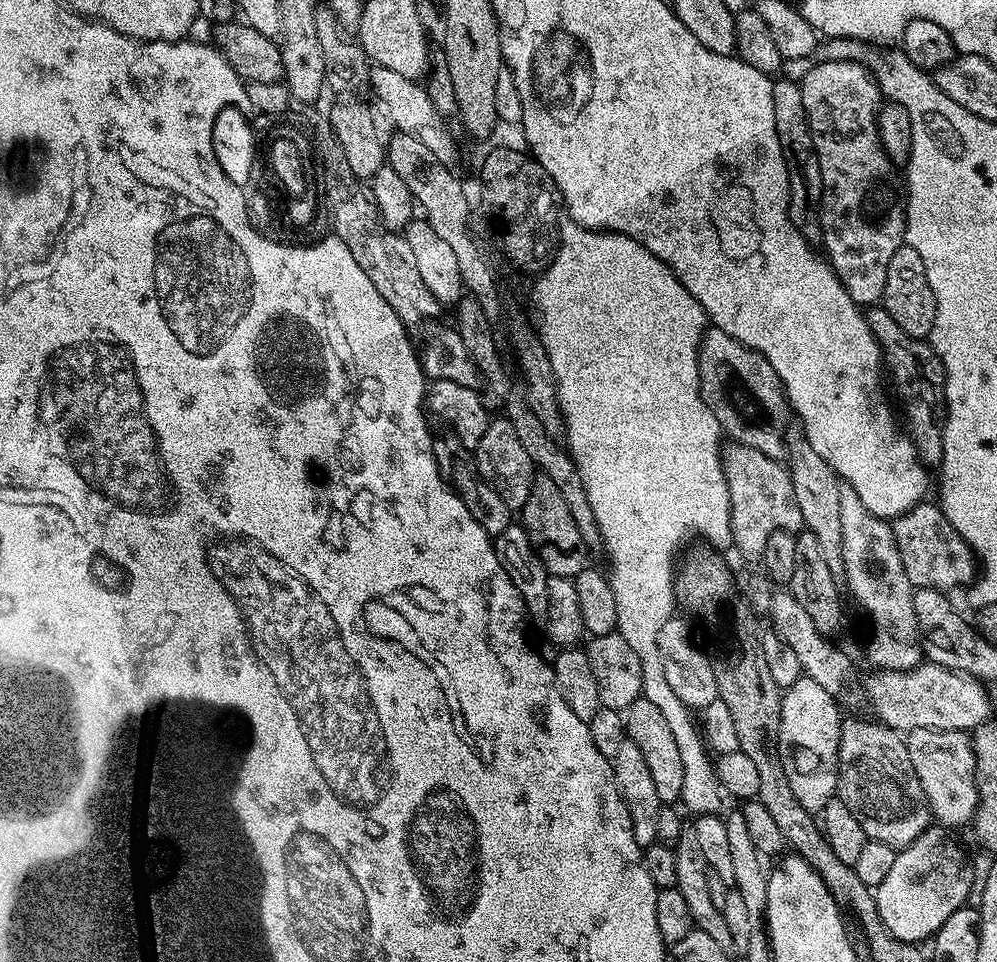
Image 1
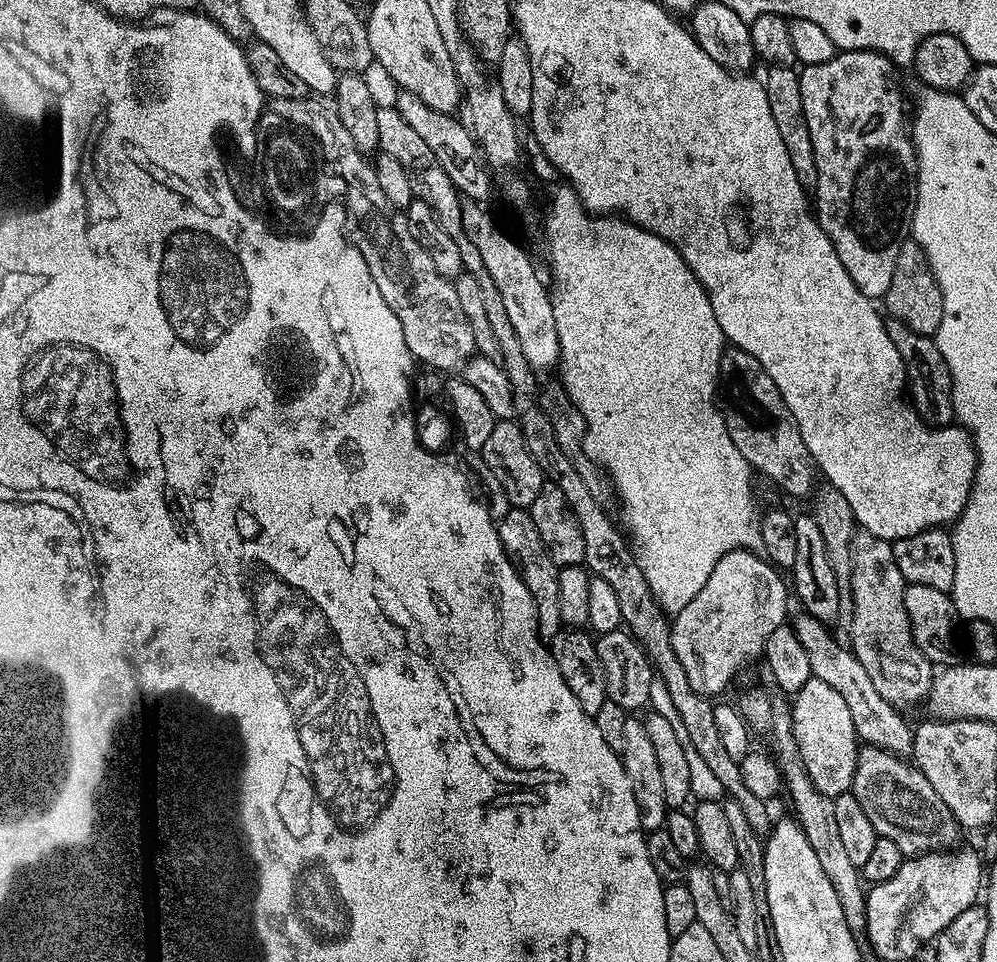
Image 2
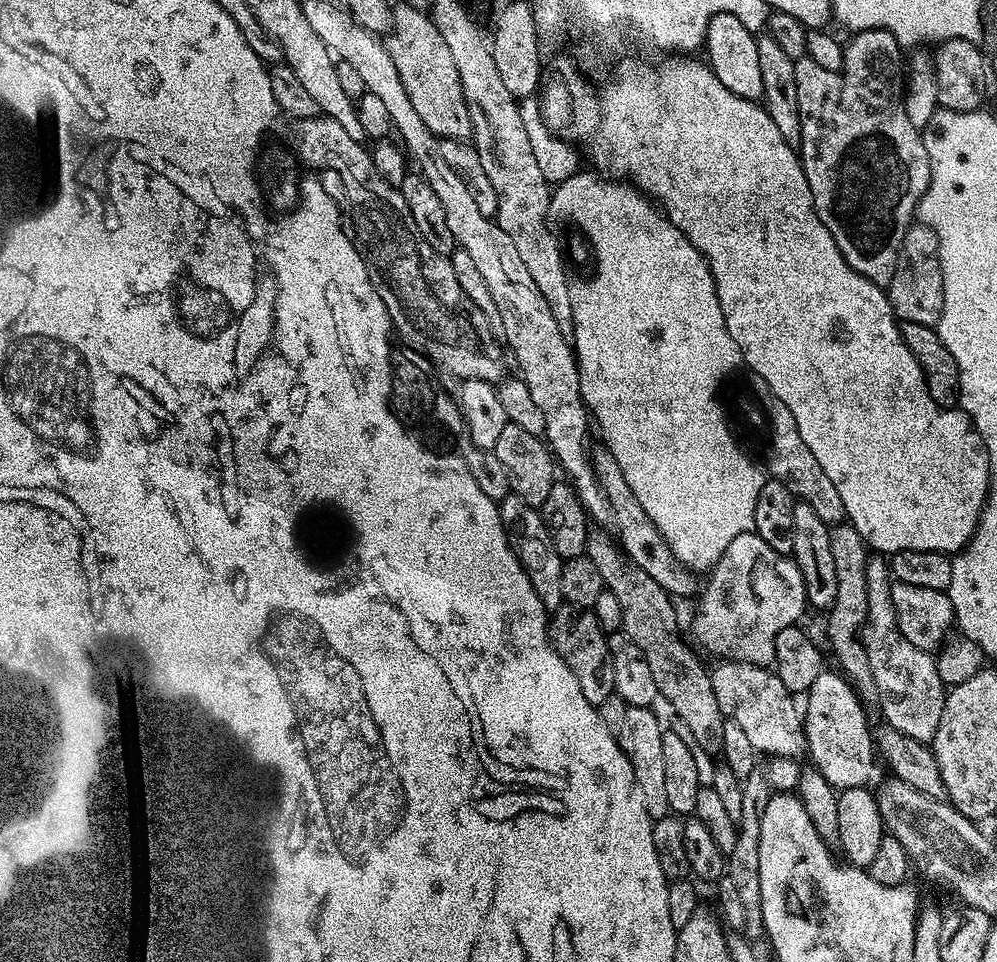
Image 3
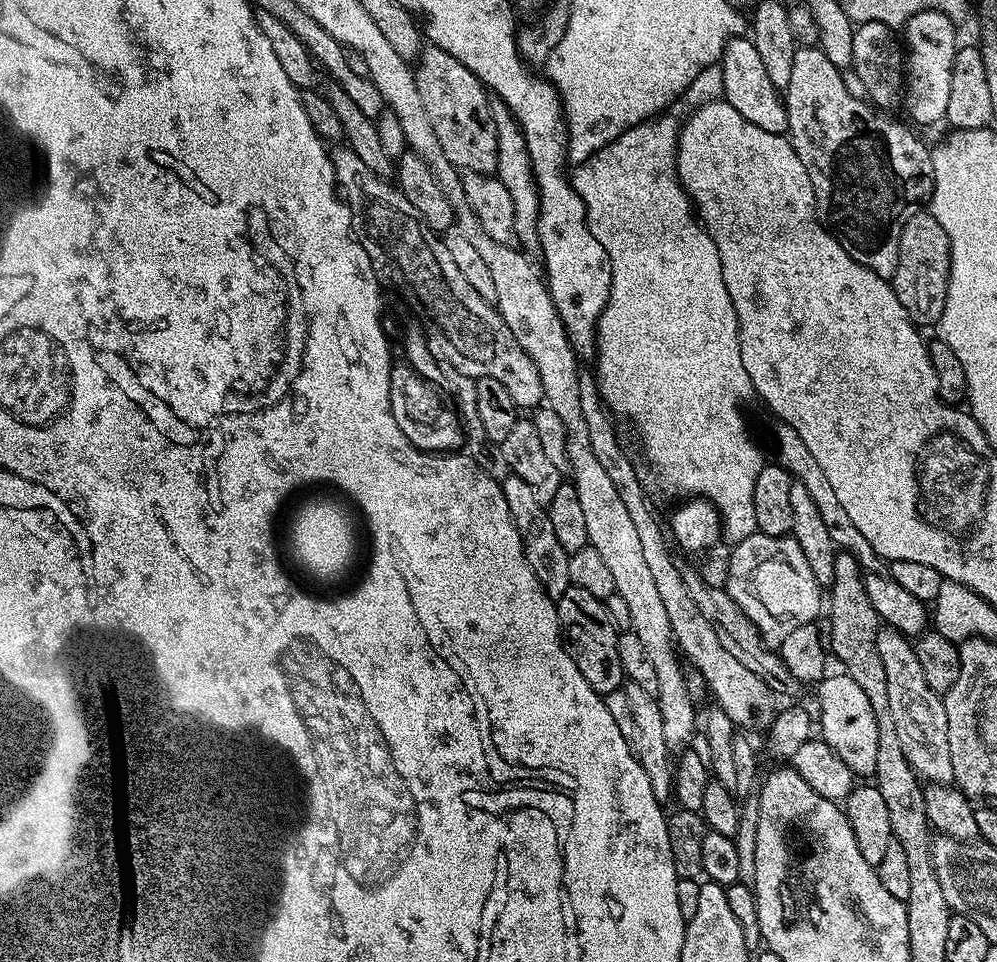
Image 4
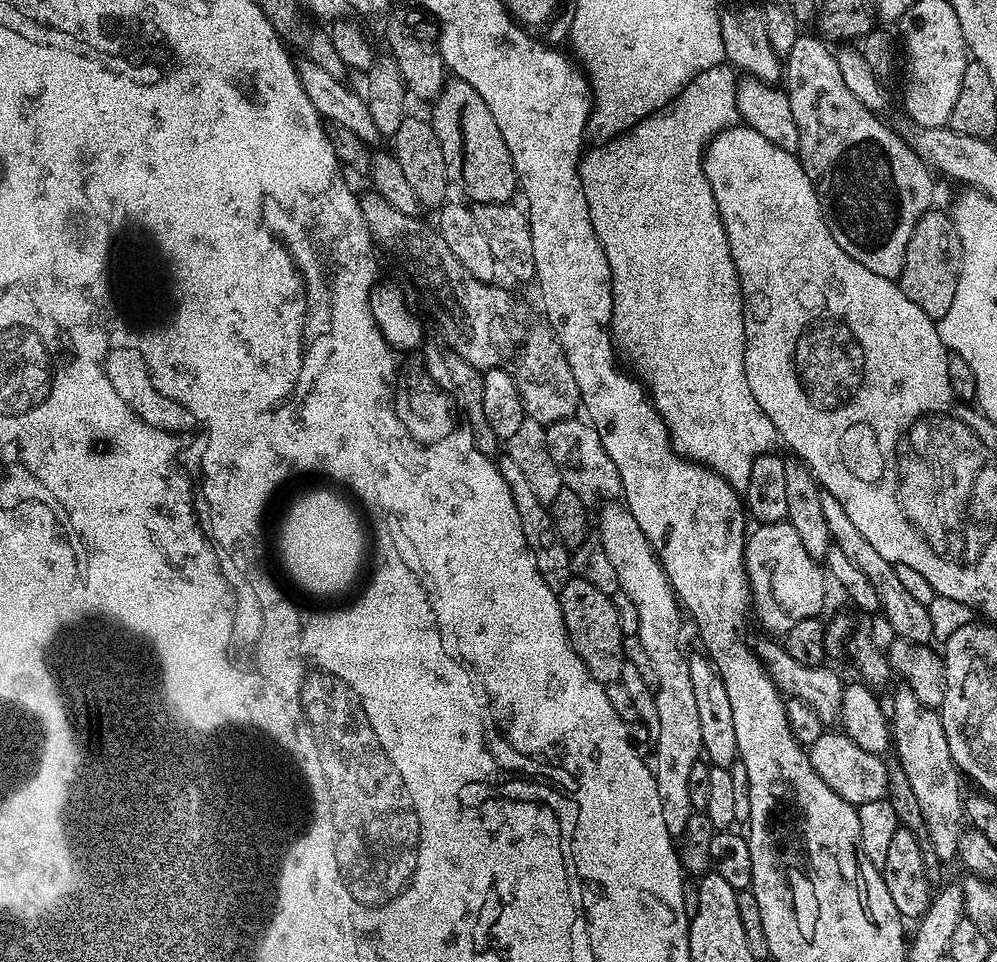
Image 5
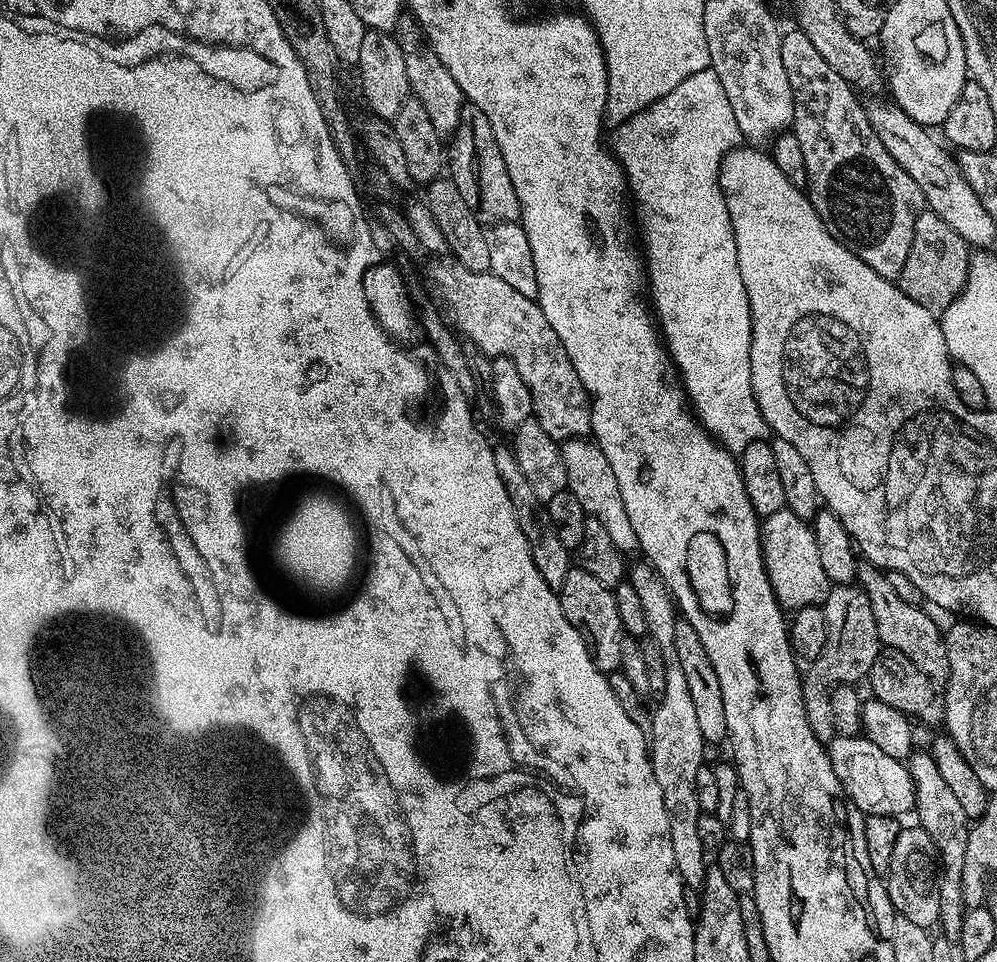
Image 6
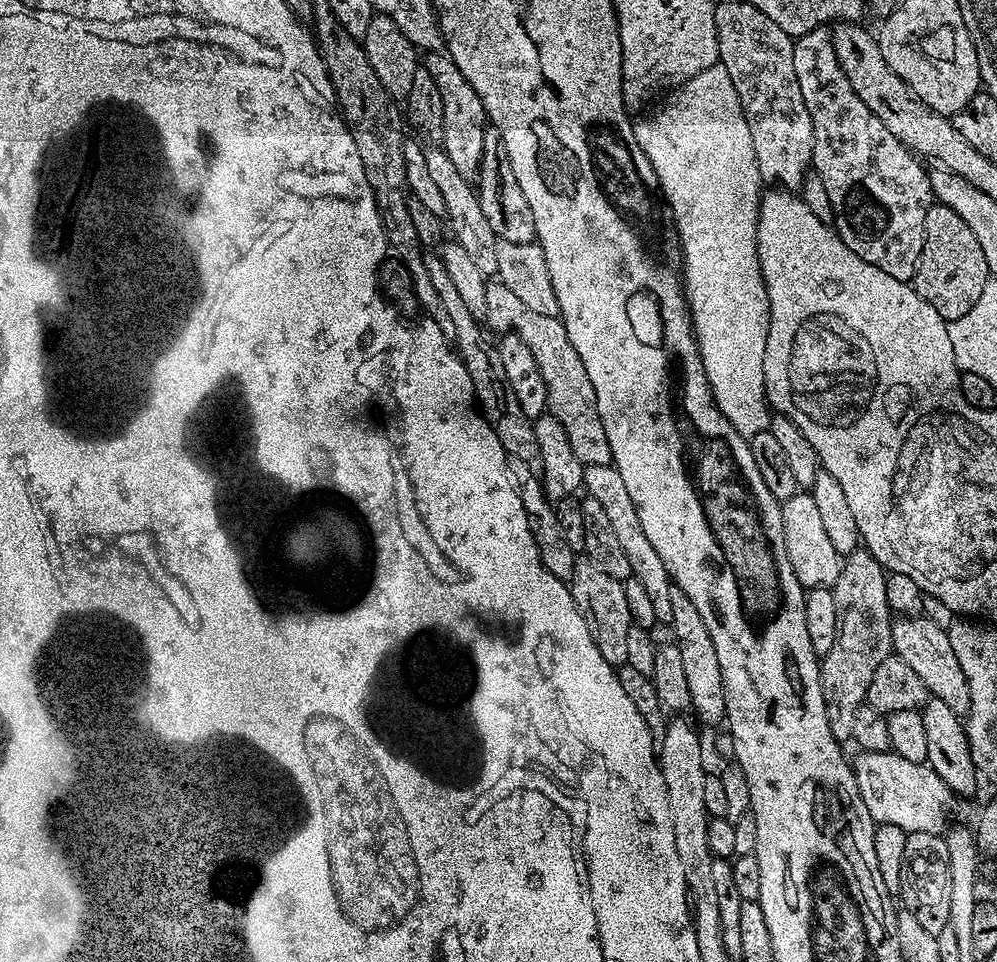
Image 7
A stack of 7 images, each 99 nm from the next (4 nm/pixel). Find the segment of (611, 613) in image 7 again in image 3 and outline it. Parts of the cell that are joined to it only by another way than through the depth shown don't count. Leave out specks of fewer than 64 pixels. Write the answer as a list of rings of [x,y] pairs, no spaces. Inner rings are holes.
[[[561,604],[550,616],[550,639],[552,649],[570,666],[574,678],[578,678],[578,687],[582,689],[582,698],[586,702],[600,705],[615,693],[614,670],[608,653],[608,636],[591,608],[579,608],[573,604]]]

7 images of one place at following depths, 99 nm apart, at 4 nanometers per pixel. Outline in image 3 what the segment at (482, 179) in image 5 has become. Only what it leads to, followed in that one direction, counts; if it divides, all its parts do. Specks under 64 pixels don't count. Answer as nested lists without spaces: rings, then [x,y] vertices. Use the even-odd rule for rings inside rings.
[[[397,3],[392,10],[392,30],[387,33],[386,43],[398,76],[402,78],[402,86],[406,86],[414,110],[428,129],[440,140],[471,141],[472,119],[462,90],[462,78],[458,76],[450,49],[442,34],[438,34],[438,26],[434,26],[431,17],[412,4]]]

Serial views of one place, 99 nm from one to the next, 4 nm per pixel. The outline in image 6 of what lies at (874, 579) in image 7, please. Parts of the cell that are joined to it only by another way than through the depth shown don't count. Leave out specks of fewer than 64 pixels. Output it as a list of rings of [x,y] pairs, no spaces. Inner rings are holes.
[[[855,583],[837,584],[829,587],[822,607],[826,618],[826,646],[822,657],[824,672],[837,685],[859,685],[859,680],[867,677],[878,660],[882,647],[870,598]]]

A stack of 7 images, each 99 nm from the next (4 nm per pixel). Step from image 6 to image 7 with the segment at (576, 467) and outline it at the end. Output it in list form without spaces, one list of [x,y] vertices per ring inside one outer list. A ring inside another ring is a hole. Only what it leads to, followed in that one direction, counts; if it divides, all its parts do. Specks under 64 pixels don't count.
[[[612,464],[587,465],[583,469],[582,488],[587,495],[596,498],[602,506],[602,511],[606,514],[606,526],[614,534],[618,546],[622,546],[632,567],[632,576],[640,580],[642,586],[646,586],[646,594],[650,594],[650,602],[654,602],[654,614],[657,621],[671,622],[674,613],[670,607],[670,590],[674,585],[662,558],[658,558],[658,550],[650,546],[650,540],[646,538],[642,524],[638,522],[638,512],[634,504],[630,502],[630,494],[626,491],[626,482],[622,482],[622,474]]]

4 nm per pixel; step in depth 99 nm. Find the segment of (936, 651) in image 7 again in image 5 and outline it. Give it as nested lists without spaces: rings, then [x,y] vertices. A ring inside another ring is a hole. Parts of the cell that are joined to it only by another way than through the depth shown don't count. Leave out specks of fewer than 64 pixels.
[[[821,491],[820,497],[822,515],[826,517],[826,526],[832,535],[833,545],[842,550],[842,554],[846,554],[846,558],[854,562],[854,566],[858,566],[858,570],[862,570],[862,574],[866,574],[866,578],[876,587],[876,592],[880,596],[879,611],[884,612],[889,626],[896,631],[895,635],[901,640],[909,640],[910,643],[928,644],[933,639],[933,634],[927,607],[914,602],[914,598],[910,598],[910,594],[902,590],[902,586],[896,581],[894,565],[886,558],[882,558],[882,554],[878,554],[878,550],[874,550],[874,546],[870,546],[866,538],[862,538],[854,522],[850,522],[850,518],[847,517],[846,510],[842,510],[842,502],[838,502],[838,498],[825,491]]]

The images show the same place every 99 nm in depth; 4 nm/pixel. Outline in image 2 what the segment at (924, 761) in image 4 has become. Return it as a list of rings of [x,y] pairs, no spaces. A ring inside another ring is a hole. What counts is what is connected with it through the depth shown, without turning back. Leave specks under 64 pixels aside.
[[[857,531],[852,543],[852,641],[850,647],[858,662],[866,674],[870,674],[870,682],[874,682],[878,694],[886,698],[893,708],[904,709],[904,706],[916,704],[925,699],[932,688],[934,665],[927,660],[918,650],[916,639],[912,636],[912,623],[906,614],[906,602],[904,601],[904,590],[906,581],[902,570],[898,570],[898,562],[894,562],[892,544],[887,540],[878,538],[870,532]]]

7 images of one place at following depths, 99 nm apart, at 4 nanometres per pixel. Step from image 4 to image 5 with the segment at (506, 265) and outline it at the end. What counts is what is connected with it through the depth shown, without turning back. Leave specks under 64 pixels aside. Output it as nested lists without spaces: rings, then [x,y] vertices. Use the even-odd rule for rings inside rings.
[[[620,502],[605,503],[600,510],[598,538],[615,572],[618,573],[620,591],[625,592],[633,600],[634,606],[638,606],[636,636],[650,658],[658,710],[658,730],[654,733],[656,740],[654,775],[658,786],[658,798],[662,798],[662,818],[666,822],[666,830],[670,830],[674,838],[679,838],[686,830],[686,822],[690,822],[694,811],[690,802],[690,770],[702,756],[698,706],[694,702],[688,656],[680,645],[682,605],[676,599],[672,584],[664,573],[659,555],[654,551],[652,543],[642,534],[638,522],[634,522],[634,514]]]

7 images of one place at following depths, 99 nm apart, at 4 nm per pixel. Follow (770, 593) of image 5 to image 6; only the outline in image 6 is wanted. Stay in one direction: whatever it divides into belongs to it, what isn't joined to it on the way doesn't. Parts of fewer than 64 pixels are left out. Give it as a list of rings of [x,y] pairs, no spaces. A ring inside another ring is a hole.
[[[787,507],[770,514],[762,524],[764,569],[768,572],[772,592],[781,608],[795,610],[816,606],[828,595],[830,581],[822,570],[822,558],[818,558],[816,533],[809,521],[798,518]]]

